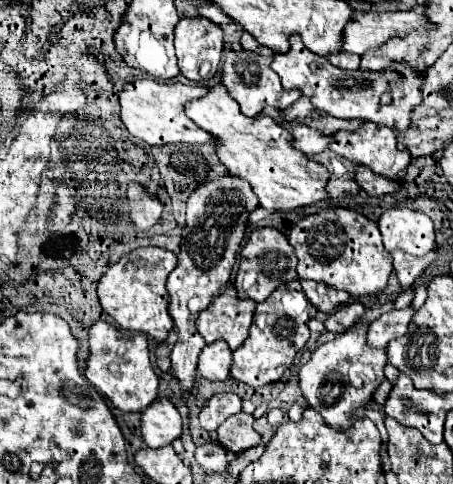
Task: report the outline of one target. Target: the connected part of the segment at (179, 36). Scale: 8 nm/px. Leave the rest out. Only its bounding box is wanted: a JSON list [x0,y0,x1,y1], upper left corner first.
[175,16,223,82]

